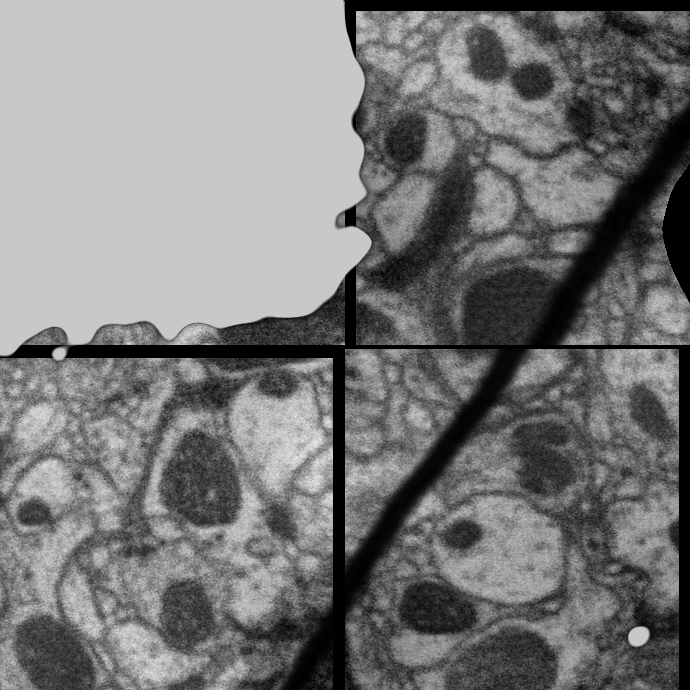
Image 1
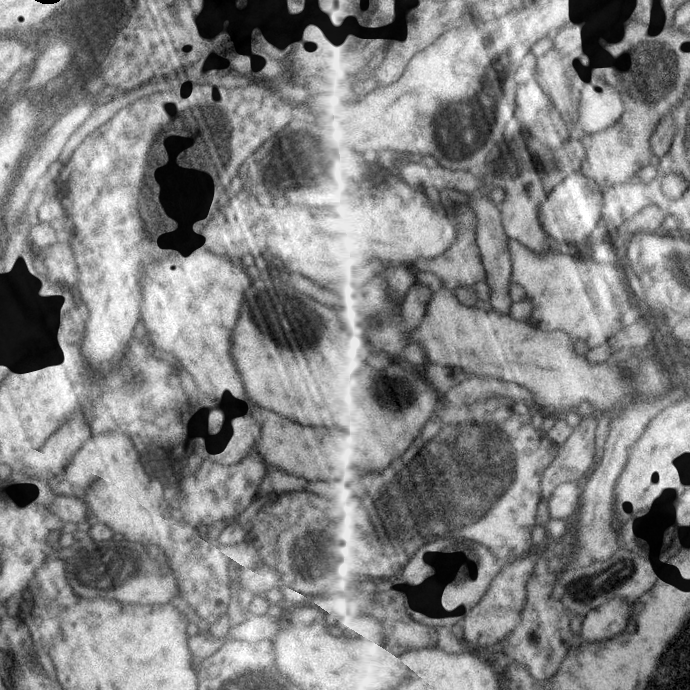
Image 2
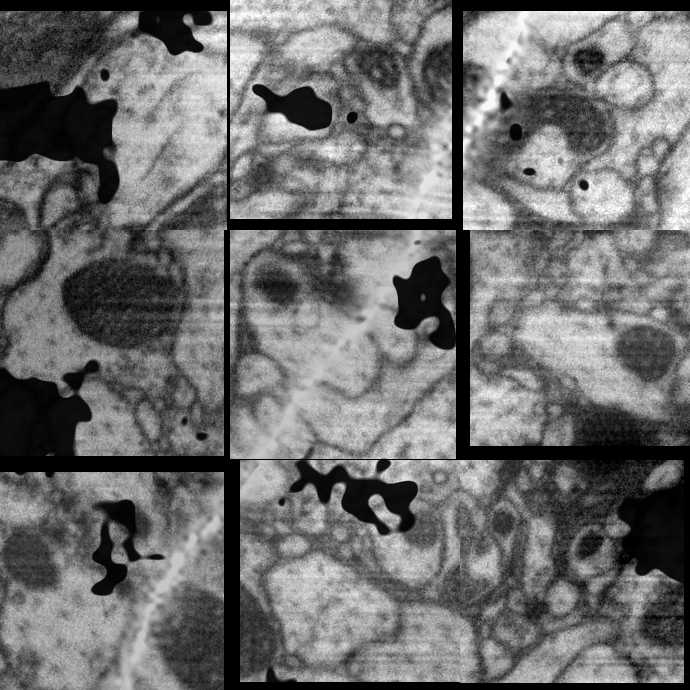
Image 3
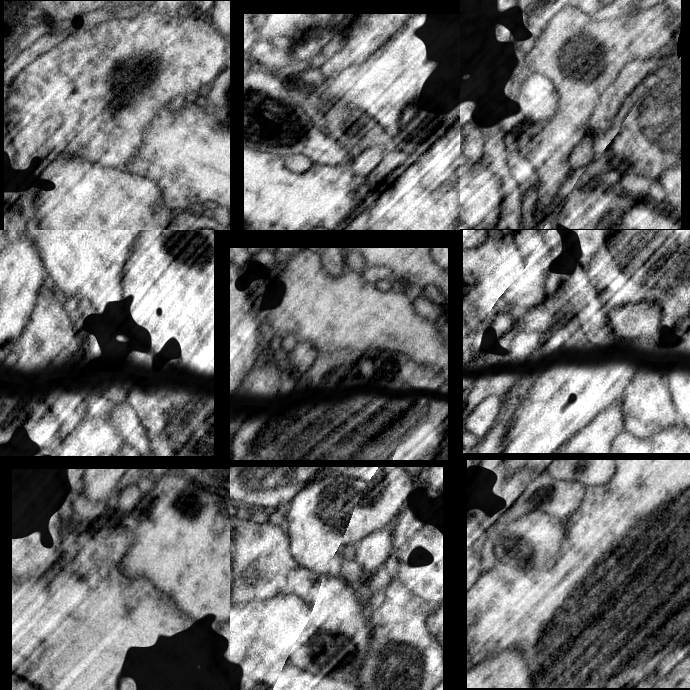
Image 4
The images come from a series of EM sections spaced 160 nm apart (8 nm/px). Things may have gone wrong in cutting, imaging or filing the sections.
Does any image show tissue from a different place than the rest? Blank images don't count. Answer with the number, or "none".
1

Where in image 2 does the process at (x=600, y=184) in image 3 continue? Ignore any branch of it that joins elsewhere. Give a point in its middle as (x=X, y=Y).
(x=569, y=215)

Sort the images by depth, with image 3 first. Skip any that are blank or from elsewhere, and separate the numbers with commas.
3, 2, 4

